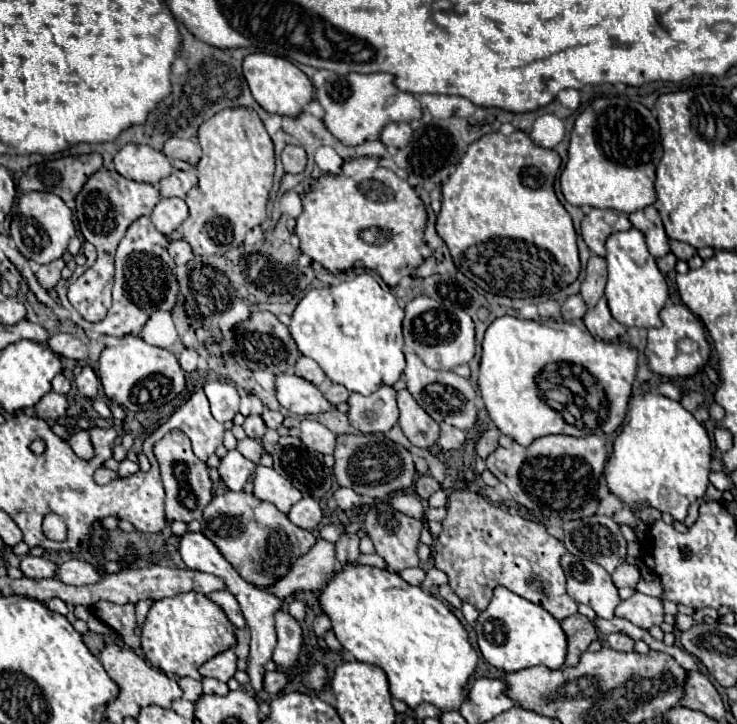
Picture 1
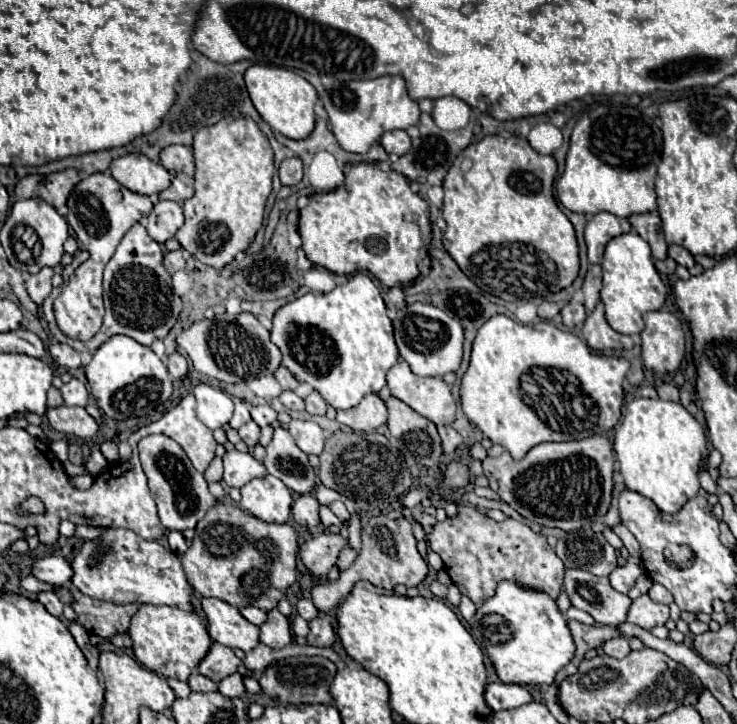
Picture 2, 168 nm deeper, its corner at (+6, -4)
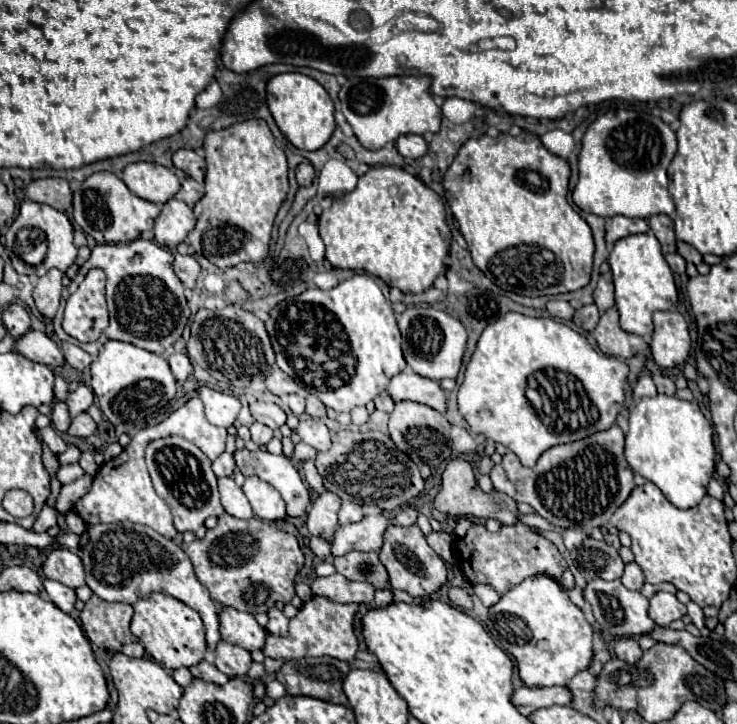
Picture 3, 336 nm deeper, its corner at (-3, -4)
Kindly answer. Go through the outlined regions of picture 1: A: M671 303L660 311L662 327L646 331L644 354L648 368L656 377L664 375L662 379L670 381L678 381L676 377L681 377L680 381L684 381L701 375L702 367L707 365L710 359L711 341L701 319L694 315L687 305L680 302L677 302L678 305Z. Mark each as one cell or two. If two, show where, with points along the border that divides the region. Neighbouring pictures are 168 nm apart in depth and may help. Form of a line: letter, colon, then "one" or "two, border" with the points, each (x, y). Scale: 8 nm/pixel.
A: one

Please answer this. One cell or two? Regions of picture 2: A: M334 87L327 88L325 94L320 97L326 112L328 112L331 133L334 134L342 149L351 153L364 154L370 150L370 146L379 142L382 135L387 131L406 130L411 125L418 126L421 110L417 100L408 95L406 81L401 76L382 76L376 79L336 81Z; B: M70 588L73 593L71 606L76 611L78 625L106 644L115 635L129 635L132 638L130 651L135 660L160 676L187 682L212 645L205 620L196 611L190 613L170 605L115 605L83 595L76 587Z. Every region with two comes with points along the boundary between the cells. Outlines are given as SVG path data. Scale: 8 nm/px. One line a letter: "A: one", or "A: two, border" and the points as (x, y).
A: one
B: two, border (139, 604), (129, 618), (127, 633)

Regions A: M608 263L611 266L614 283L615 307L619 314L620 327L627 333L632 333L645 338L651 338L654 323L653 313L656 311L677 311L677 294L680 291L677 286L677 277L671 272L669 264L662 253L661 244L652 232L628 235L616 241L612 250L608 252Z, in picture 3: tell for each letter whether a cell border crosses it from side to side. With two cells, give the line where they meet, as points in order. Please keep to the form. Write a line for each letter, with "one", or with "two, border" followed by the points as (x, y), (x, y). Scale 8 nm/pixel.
A: one

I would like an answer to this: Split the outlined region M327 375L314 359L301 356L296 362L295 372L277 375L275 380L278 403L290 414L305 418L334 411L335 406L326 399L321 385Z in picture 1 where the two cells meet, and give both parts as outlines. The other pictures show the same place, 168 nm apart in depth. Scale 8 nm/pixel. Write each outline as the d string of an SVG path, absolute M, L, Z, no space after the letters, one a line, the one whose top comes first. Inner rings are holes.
M308 356L298 358L295 372L297 375L300 375L300 377L304 377L304 379L310 381L310 383L315 383L318 388L321 388L321 385L328 379L320 365Z
M296 372L277 375L275 380L278 403L290 414L305 418L334 411L335 406L326 399L321 388L300 377Z

